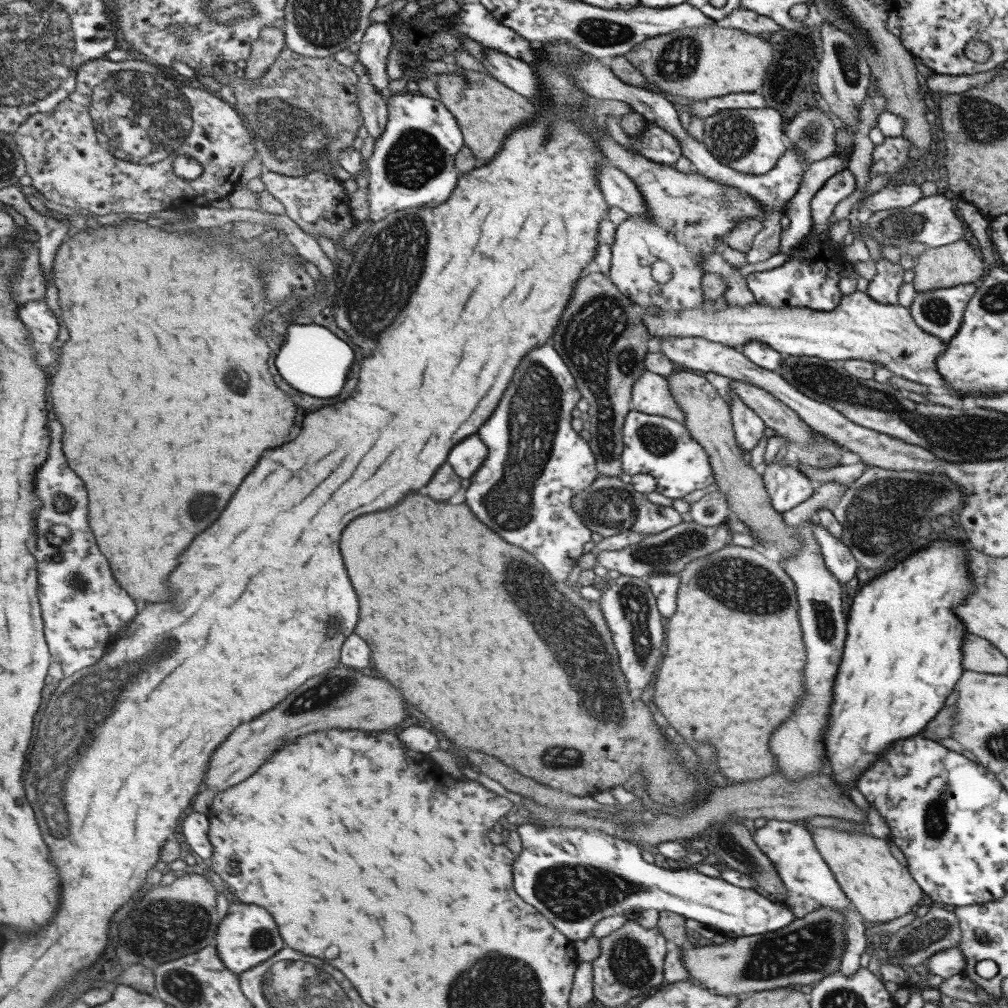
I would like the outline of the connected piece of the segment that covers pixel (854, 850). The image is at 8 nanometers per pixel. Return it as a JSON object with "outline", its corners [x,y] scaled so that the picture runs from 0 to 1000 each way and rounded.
{"outline":[[[828,820],[806,821],[804,830],[826,871],[854,912],[868,916],[882,915],[900,907],[907,897],[919,894],[901,862],[884,848],[880,832],[867,830],[861,824],[837,825]]]}

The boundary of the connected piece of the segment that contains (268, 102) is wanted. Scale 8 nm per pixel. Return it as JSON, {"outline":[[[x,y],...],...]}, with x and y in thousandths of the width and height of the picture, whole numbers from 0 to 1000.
{"outline":[[[283,47],[276,60],[270,63],[266,71],[257,79],[235,77],[229,73],[211,73],[205,67],[193,70],[194,73],[209,75],[219,84],[228,86],[235,97],[235,109],[242,116],[246,128],[251,131],[251,143],[255,146],[260,159],[261,168],[300,176],[308,171],[319,169],[330,174],[330,159],[335,161],[337,153],[351,145],[351,139],[356,127],[361,125],[361,117],[356,104],[356,75],[334,62],[332,58],[303,57]]]}

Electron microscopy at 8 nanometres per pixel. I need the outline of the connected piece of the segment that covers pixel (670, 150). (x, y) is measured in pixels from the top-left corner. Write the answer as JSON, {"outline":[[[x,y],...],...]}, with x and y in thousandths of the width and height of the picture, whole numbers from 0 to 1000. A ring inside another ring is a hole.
{"outline":[[[640,120],[640,128],[634,134],[622,135],[622,137],[634,155],[645,160],[666,164],[672,163],[676,158],[676,143],[672,142],[671,135],[664,133],[659,127],[648,124],[648,122]]]}

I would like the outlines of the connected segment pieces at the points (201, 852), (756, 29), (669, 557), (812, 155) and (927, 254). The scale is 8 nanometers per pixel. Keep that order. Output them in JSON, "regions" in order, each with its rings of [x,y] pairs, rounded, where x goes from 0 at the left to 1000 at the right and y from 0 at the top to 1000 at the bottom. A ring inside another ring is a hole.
{"regions":[[[[191,806],[181,815],[179,831],[185,841],[203,854],[211,849],[211,837],[207,835],[207,807]]],[[[730,8],[726,10],[719,18],[709,22],[719,28],[730,28],[741,34],[755,34],[755,32],[767,33],[773,32],[776,28],[767,20],[761,17],[749,14],[744,10]]],[[[676,517],[676,520],[662,524],[658,528],[641,531],[632,540],[626,540],[615,546],[600,546],[592,551],[592,555],[601,565],[610,565],[615,570],[626,573],[642,573],[646,569],[674,570],[682,558],[706,550],[724,538],[724,526],[718,519],[695,522],[688,517]]],[[[810,104],[791,112],[779,126],[778,139],[799,157],[798,163],[828,153],[828,128],[819,112]]],[[[955,236],[933,245],[920,245],[908,257],[905,277],[908,290],[926,288],[930,285],[944,285],[967,280],[975,270],[976,256]]]]}

